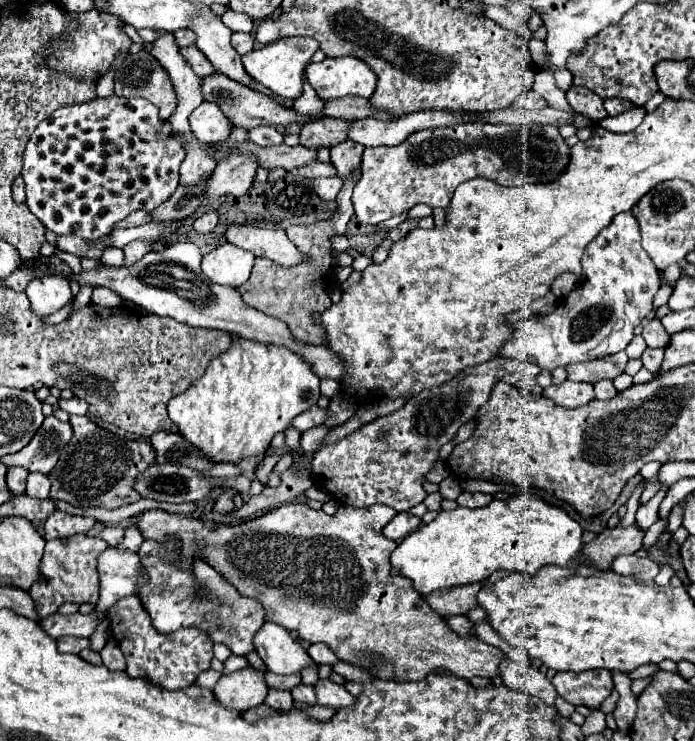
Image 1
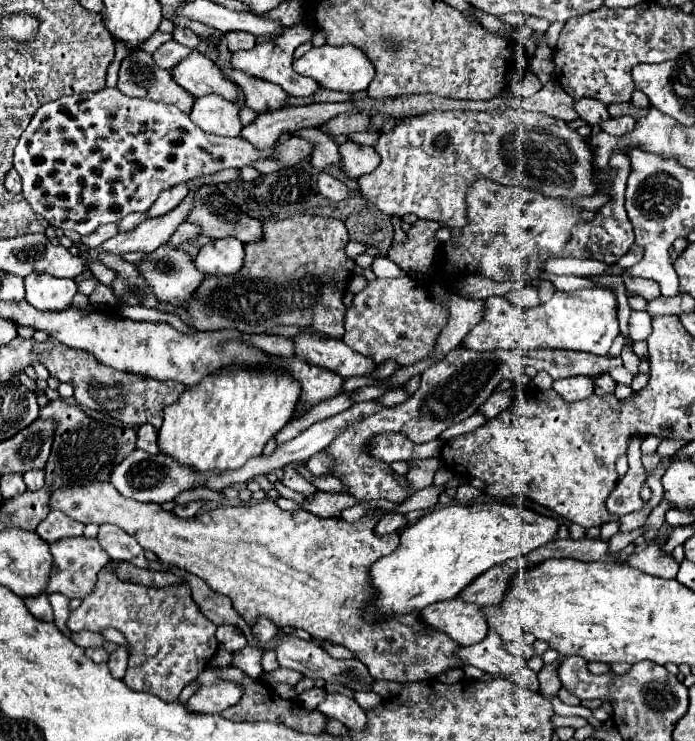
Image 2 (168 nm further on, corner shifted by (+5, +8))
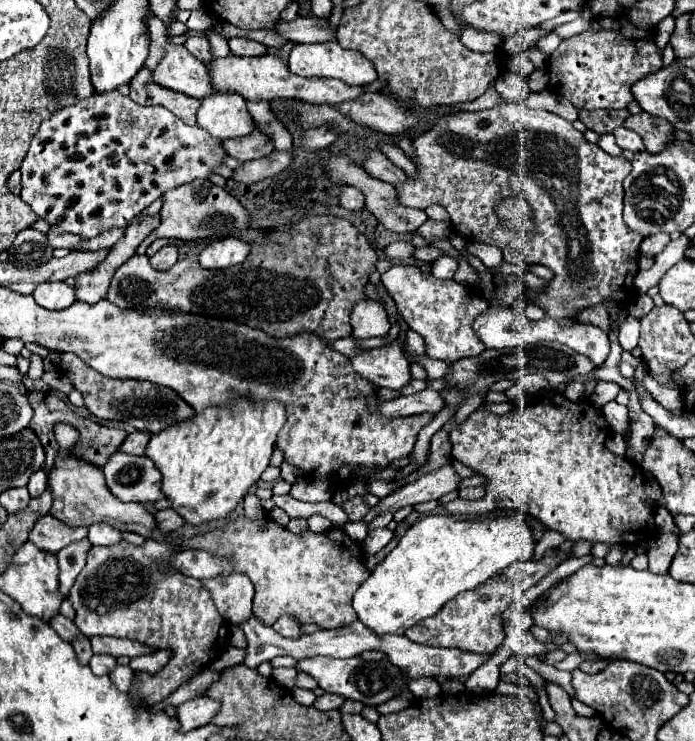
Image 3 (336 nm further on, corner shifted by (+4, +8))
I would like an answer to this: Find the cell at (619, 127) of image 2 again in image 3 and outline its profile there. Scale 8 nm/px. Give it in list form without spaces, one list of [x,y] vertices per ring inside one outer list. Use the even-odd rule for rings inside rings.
[[[618,126],[618,128],[616,128],[614,138],[616,138],[616,144],[618,144],[622,150],[630,150],[630,152],[640,152],[640,150],[644,150],[644,144],[642,144],[642,140],[638,138],[638,134],[636,134],[634,130],[624,128],[624,126]]]

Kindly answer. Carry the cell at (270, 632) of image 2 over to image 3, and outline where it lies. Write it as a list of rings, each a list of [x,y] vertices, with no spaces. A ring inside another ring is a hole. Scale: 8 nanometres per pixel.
[[[280,618],[274,626],[272,626],[280,636],[286,636],[286,638],[298,638],[302,632],[300,632],[300,624],[294,620],[294,618]]]

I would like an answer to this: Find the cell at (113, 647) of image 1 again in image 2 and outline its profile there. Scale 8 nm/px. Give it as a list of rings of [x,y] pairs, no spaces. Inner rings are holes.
[[[119,646],[119,650],[111,654],[111,658],[109,658],[107,664],[109,664],[109,670],[111,670],[113,678],[121,680],[121,678],[125,676],[125,670],[127,670],[127,658],[129,658],[129,654],[127,654],[125,646]]]

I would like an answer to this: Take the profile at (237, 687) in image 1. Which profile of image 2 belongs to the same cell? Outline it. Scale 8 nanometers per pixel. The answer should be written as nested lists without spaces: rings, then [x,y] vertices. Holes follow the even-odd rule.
[[[219,682],[215,686],[203,686],[199,688],[189,702],[185,704],[189,712],[201,712],[201,714],[221,714],[225,708],[239,702],[243,694],[243,688],[235,682]]]

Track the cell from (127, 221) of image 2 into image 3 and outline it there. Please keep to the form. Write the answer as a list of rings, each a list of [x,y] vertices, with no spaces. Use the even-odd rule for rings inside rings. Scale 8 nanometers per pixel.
[[[112,228],[112,230],[104,230],[100,232],[96,238],[92,240],[84,240],[80,244],[80,248],[88,248],[88,250],[98,250],[98,248],[112,248],[116,242],[120,242],[120,238],[124,238],[126,228]]]

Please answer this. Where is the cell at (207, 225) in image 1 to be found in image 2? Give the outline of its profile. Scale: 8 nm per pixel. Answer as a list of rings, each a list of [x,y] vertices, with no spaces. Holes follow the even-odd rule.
[[[183,222],[183,224],[179,224],[179,228],[177,228],[177,230],[175,230],[175,234],[167,240],[167,244],[165,244],[165,246],[177,248],[179,244],[183,244],[183,242],[187,242],[187,240],[197,238],[197,234],[199,234],[199,226],[189,224],[189,222]]]

